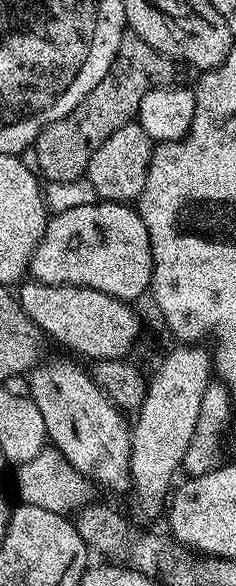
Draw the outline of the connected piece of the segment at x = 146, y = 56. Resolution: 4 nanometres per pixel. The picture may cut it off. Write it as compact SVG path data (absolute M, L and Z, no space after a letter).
M128 33L118 45L118 53L102 81L74 105L66 117L46 125L38 133L34 144L36 163L34 167L47 182L69 183L75 179L85 178L90 157L114 133L114 129L122 129L122 125L133 122L138 113L138 105L142 105L142 97L155 87L171 87L189 82L189 68L179 61L173 61L167 55L158 53L146 41Z

